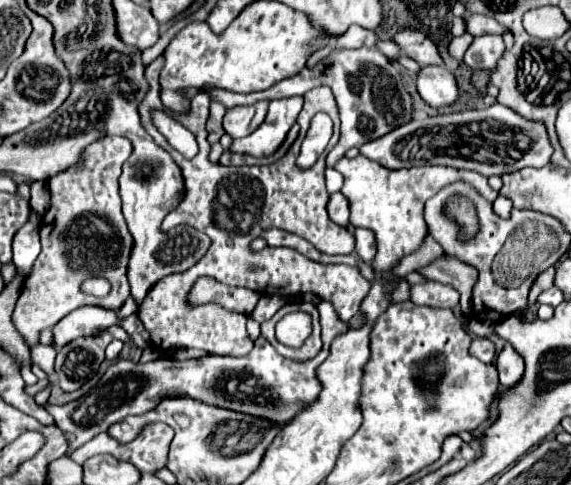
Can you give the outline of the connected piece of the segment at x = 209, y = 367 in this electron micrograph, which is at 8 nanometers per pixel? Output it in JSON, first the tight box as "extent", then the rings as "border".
{"extent":[44,300,346,456],"border":[[[322,300],[318,304],[318,310],[320,310],[324,346],[318,352],[318,356],[306,362],[282,358],[262,336],[254,342],[252,352],[240,358],[210,354],[186,362],[174,362],[168,358],[168,360],[152,360],[148,364],[116,360],[100,378],[100,382],[92,390],[88,390],[82,398],[62,406],[56,404],[44,406],[54,416],[56,426],[68,438],[66,456],[70,456],[76,448],[92,440],[96,434],[106,432],[110,424],[124,420],[126,416],[142,416],[154,410],[154,406],[158,406],[158,402],[166,398],[166,394],[198,398],[202,402],[212,402],[214,406],[242,410],[244,414],[254,414],[260,418],[270,418],[272,422],[278,424],[290,422],[290,418],[294,418],[294,414],[298,414],[298,410],[306,402],[314,402],[314,398],[318,398],[320,382],[316,378],[316,368],[326,360],[332,340],[346,328],[346,324],[338,318],[330,302]]]}

